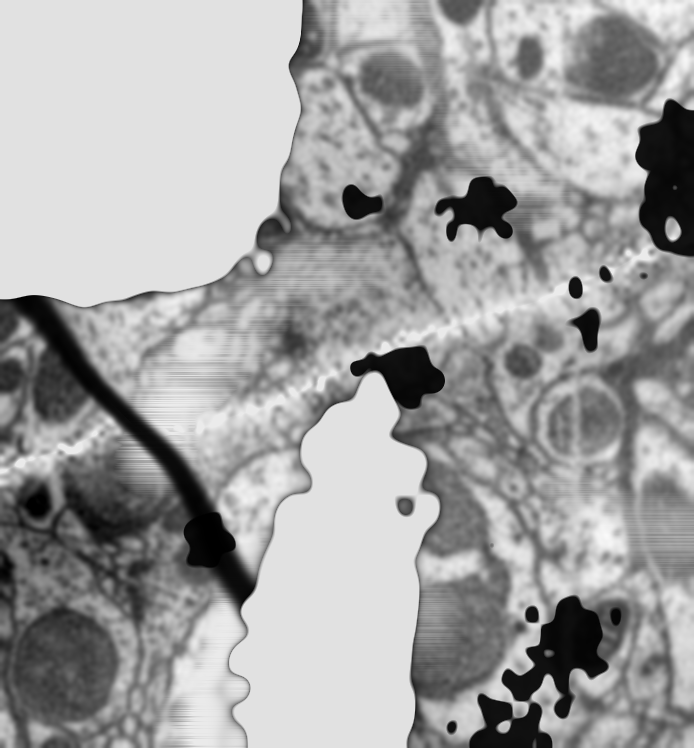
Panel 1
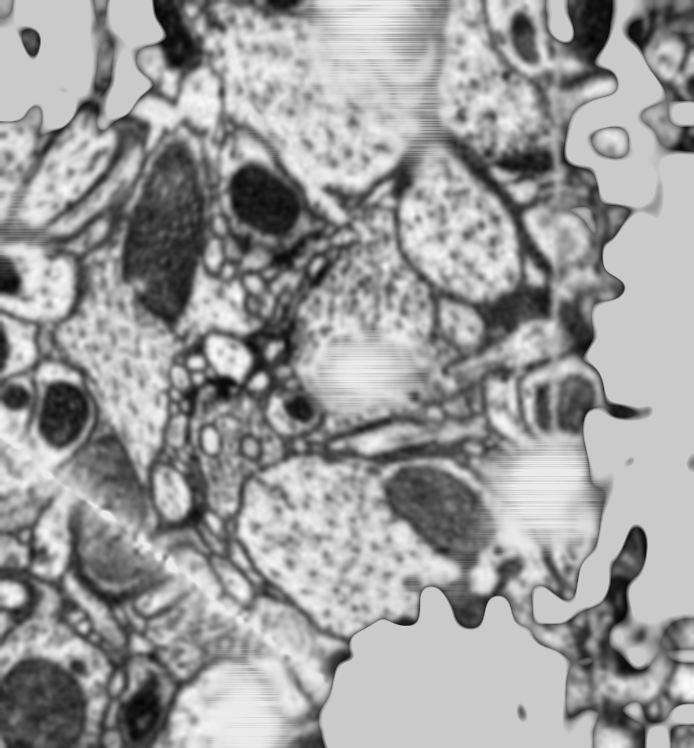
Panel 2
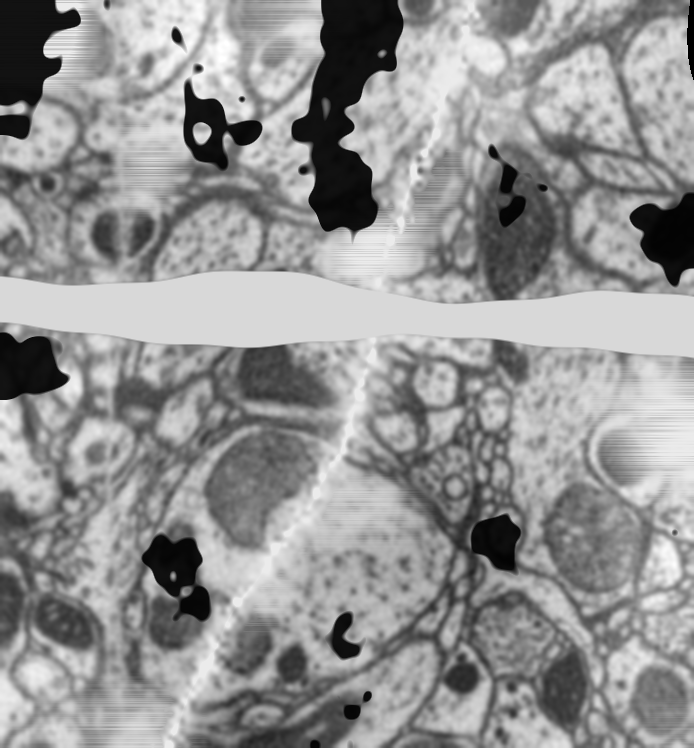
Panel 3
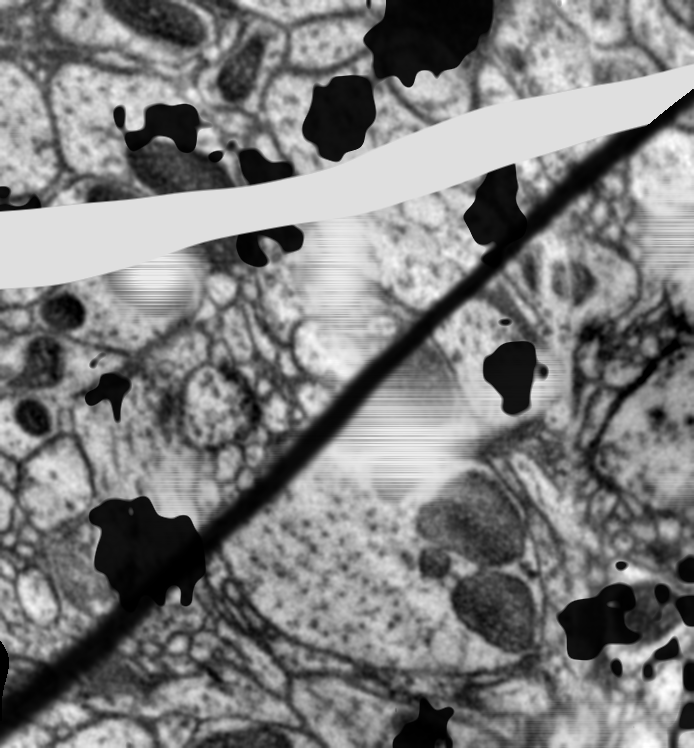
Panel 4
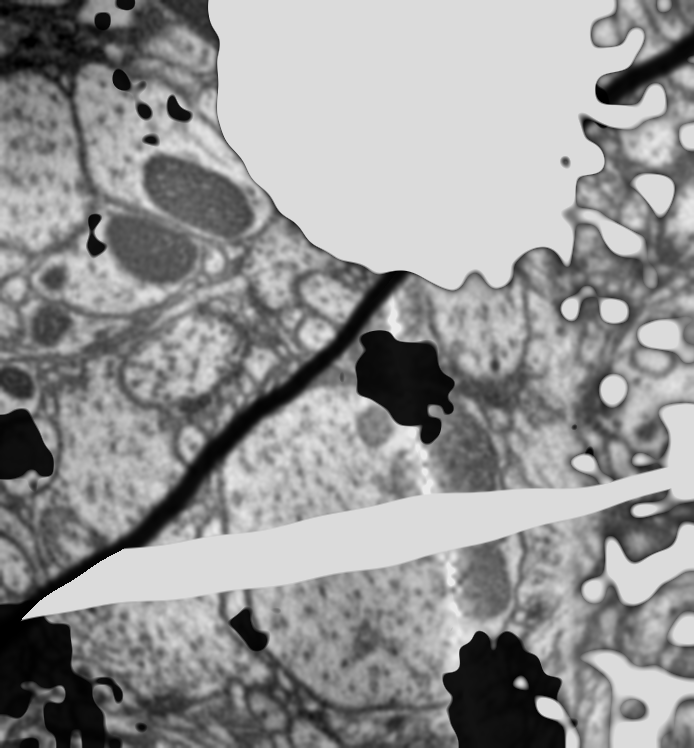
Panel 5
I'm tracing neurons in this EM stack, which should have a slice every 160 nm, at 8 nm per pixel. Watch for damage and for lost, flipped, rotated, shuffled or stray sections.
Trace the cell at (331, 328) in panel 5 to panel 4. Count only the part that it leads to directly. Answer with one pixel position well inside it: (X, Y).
(317, 401)

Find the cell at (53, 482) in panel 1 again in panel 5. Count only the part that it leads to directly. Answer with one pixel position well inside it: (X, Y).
(13, 567)

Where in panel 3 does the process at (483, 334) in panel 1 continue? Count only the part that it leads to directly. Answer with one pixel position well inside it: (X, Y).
(181, 415)

